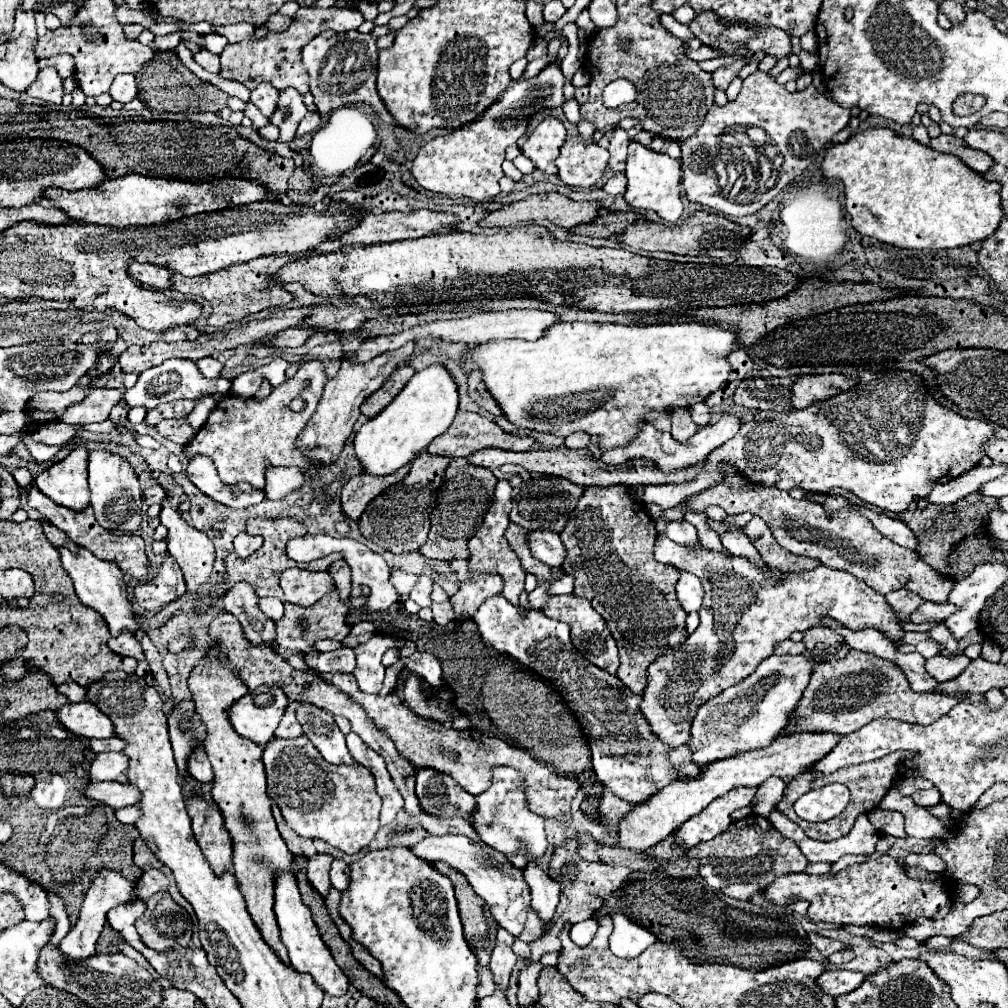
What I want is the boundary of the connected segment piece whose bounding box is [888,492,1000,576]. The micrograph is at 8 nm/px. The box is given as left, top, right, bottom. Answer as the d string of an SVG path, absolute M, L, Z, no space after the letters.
M980 492L976 494L968 494L966 498L954 502L954 504L948 504L948 506L942 506L942 504L926 504L924 508L908 508L904 512L894 512L888 516L896 516L898 520L906 522L908 528L916 534L918 538L918 556L932 568L936 568L936 572L944 574L944 576L950 576L950 552L952 552L952 546L956 546L962 538L966 536L972 536L976 532L982 532L988 528L990 524L990 512L992 510L998 510L1000 504L996 498L990 498L990 496L984 496Z

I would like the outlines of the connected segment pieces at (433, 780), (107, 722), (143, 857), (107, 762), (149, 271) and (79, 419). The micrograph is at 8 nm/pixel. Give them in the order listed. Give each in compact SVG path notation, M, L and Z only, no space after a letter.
M418 768L416 770L416 796L420 800L420 806L426 812L438 814L438 816L464 816L470 818L470 812L474 812L476 808L476 798L468 792L464 792L460 788L460 784L456 784L450 776L440 774L432 768Z
M80 702L80 704L66 704L58 710L58 720L64 728L72 730L84 738L112 738L114 724L112 720L102 714L96 704Z
M136 840L134 842L134 864L142 870L150 870L150 868L164 868L164 864L152 854L152 850L146 846L144 840Z
M102 752L90 766L90 780L116 780L128 770L128 756L124 752Z
M130 264L128 266L128 274L140 282L140 284L150 284L150 286L156 286L160 290L166 290L170 288L170 276L172 276L172 270L164 268L164 266L156 266L156 264Z
M92 386L86 394L84 402L78 402L64 410L62 422L74 426L86 426L92 422L104 422L110 416L110 410L122 400L122 390Z

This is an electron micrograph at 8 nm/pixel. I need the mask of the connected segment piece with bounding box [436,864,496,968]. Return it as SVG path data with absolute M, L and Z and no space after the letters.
M436 864L436 870L446 874L456 890L460 918L464 926L464 938L470 950L478 958L478 966L484 968L490 962L490 942L496 940L496 920L490 916L488 906L472 892L472 886L464 874L456 872L448 864Z

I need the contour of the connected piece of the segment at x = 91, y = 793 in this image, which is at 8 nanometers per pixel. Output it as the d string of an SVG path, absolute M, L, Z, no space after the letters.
M92 782L84 790L84 794L92 800L98 800L102 804L108 804L112 808L126 808L132 804L138 804L142 798L142 792L130 784L130 782Z

